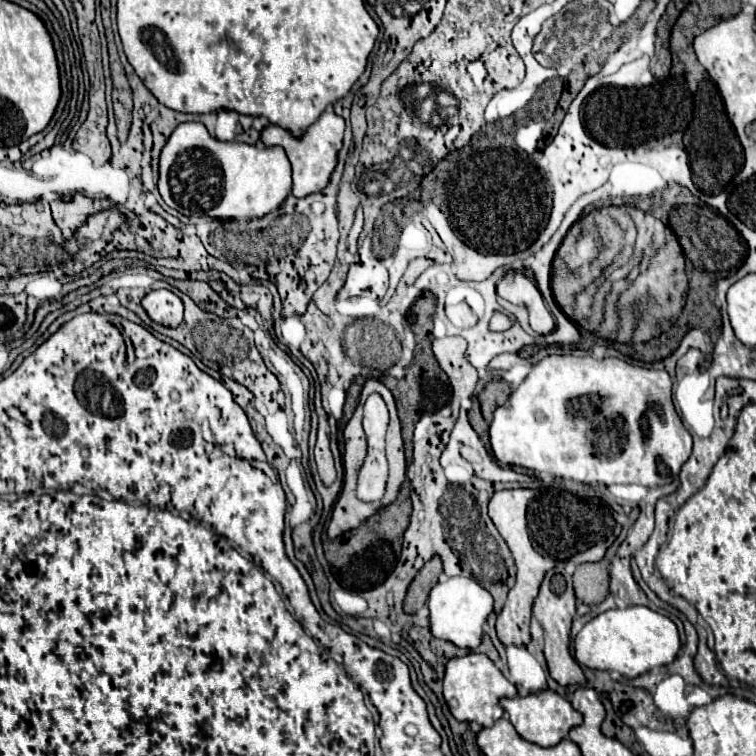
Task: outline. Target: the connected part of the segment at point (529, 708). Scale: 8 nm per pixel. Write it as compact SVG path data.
M551 689L541 691L541 693L533 693L533 695L527 695L527 697L501 699L501 707L509 713L509 721L513 723L517 733L525 741L531 741L531 743L535 743L539 747L553 747L553 745L557 745L561 739L567 737L567 733L573 727L581 725L581 721L583 721L581 713L577 713L567 699L563 699L561 695L557 695Z

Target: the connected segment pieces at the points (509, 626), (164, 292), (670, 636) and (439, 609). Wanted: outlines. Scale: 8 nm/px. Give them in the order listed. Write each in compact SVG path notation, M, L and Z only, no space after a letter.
M507 489L489 501L489 517L505 539L517 565L517 583L497 617L497 635L503 645L527 645L531 641L531 607L549 569L573 559L575 563L599 561L621 533L615 511L601 499L581 499L561 489Z
M157 289L147 293L141 305L147 315L163 327L177 327L183 321L183 301L169 289Z
M627 607L611 609L591 619L575 637L575 659L601 671L619 671L627 679L635 679L641 673L669 665L681 647L677 625L649 607Z
M441 577L429 593L429 621L431 633L437 639L449 641L457 647L475 649L483 637L483 625L493 611L493 597L475 579L469 577Z

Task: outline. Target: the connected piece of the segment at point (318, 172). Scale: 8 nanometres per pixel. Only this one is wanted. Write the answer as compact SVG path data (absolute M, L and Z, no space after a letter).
M327 109L309 129L305 129L305 133L301 137L291 135L287 129L281 129L279 125L267 125L261 131L261 141L267 147L281 145L285 149L285 153L293 165L293 195L295 197L305 197L305 195L325 189L329 175L333 173L335 163L337 163L337 151L341 149L343 129L345 129L343 117L339 117L333 109Z

